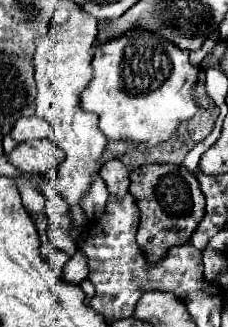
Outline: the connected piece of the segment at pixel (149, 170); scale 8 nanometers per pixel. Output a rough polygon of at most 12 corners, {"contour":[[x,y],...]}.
{"contour":[[142,165],[136,239],[156,263],[190,241],[206,199],[184,165]]}

